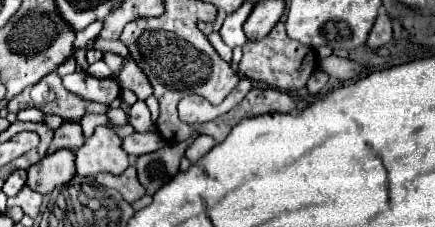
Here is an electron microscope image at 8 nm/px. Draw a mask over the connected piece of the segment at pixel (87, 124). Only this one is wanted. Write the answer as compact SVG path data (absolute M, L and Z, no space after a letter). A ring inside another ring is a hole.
M86 114L86 116L84 116L82 120L78 120L78 122L80 122L82 132L84 132L86 138L94 132L96 126L100 126L100 124L110 124L108 116L104 116L104 114Z

